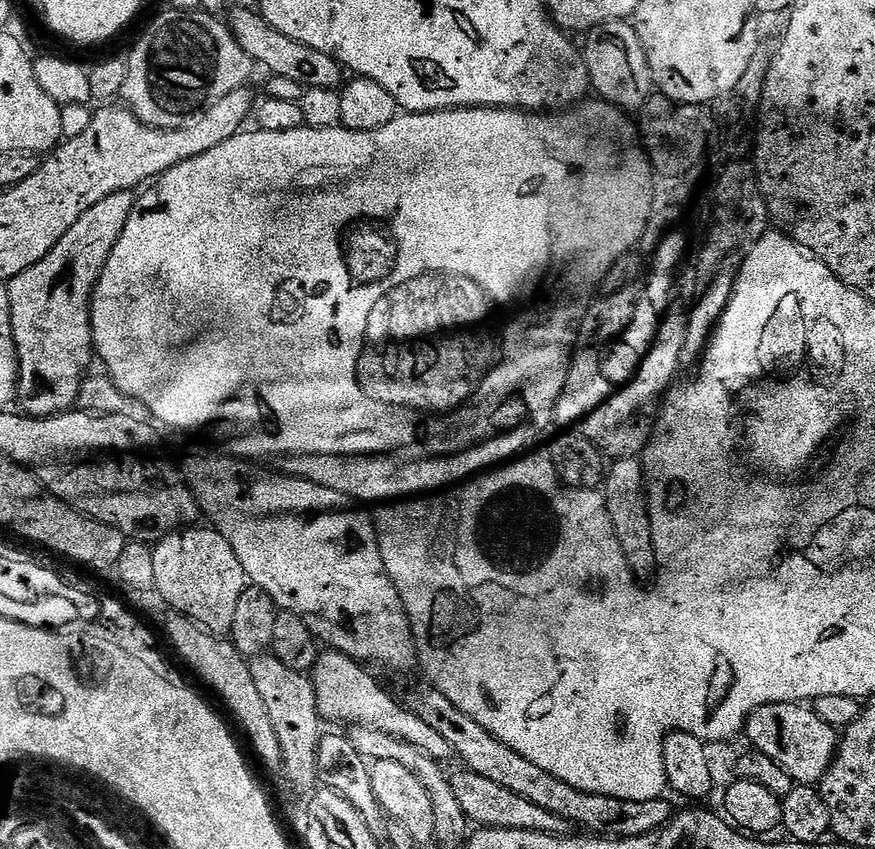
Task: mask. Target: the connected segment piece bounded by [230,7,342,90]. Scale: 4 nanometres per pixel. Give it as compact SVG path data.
M233 7L231 12L232 33L242 46L242 50L246 50L246 54L252 59L253 65L260 67L261 64L262 67L269 68L272 76L290 78L294 82L298 82L301 89L304 90L309 88L339 89L341 87L342 65L333 56L322 54L322 50L314 50L310 46L302 46L302 42L294 42L294 38L286 38L286 34L274 30L274 26L266 23L259 11Z

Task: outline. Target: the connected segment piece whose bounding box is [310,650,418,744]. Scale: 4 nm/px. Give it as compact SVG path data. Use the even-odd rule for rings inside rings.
M324 650L315 657L310 669L312 689L316 694L316 709L325 721L341 720L344 726L371 726L390 734L402 742L417 743L418 717L409 707L399 704L394 697L371 676L371 671L359 666L341 652Z

